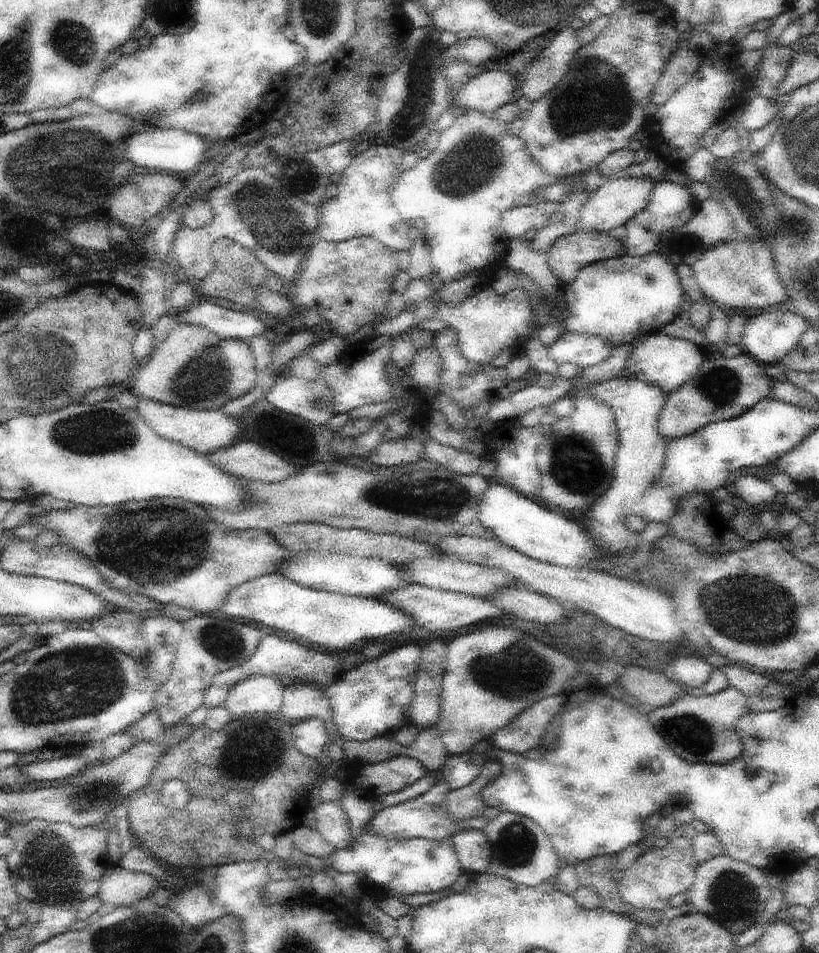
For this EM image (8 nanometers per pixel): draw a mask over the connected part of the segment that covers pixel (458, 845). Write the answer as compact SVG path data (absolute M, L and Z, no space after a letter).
M462 829L451 839L464 872L476 874L489 870L492 849L482 829Z

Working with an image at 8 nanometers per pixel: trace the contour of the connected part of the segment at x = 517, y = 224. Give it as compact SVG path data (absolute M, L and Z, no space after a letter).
M522 205L518 210L503 214L502 226L511 232L512 238L528 232L530 228L541 229L549 224L551 214L533 205Z

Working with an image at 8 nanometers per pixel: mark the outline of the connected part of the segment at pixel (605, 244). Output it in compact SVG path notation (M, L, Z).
M580 228L556 240L548 253L548 266L560 283L572 284L585 266L624 256L624 250L624 241L614 240L605 232Z

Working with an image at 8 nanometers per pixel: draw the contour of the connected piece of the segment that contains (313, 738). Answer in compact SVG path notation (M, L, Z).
M308 719L292 725L296 748L306 756L315 758L326 765L330 762L326 757L326 748L333 741L320 719Z

